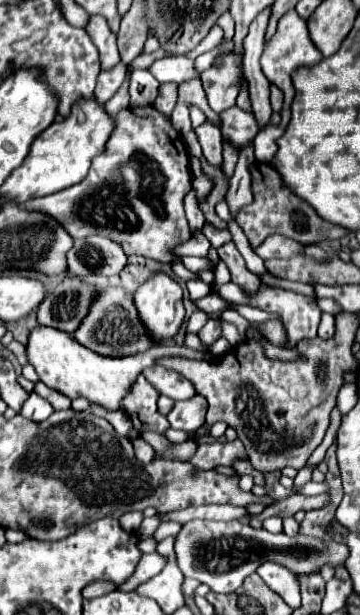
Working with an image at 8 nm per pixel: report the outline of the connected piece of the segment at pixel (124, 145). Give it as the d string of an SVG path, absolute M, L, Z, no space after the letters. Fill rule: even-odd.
M129 107L115 115L113 133L105 145L105 151L91 161L89 175L59 193L31 199L19 205L25 211L37 211L53 217L73 239L89 235L105 235L123 245L127 255L143 255L161 263L171 263L171 249L191 237L189 225L183 213L183 199L191 191L189 153L185 161L185 145L179 131L173 129L171 119L155 107Z

